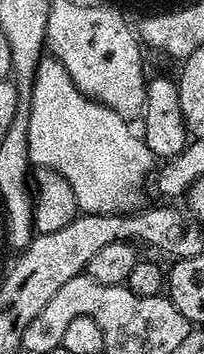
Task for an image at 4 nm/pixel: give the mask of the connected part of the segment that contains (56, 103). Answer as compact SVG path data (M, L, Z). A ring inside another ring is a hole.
M45 58L41 60L36 77L34 78L34 86L32 87L32 108L28 111L28 158L36 168L50 168L56 171L70 184L70 188L74 192L74 198L77 200L77 206L81 213L89 212L90 214L131 214L145 203L144 196L140 193L140 187L144 183L149 183L150 177L154 172L154 157L152 151L144 145L143 139L139 135L132 133L132 128L125 117L119 116L112 108L107 108L105 104L100 104L96 100L90 100L83 92L78 90L78 86L74 86L74 82L70 78L70 74L66 72L66 66L62 66L62 62L55 58Z

